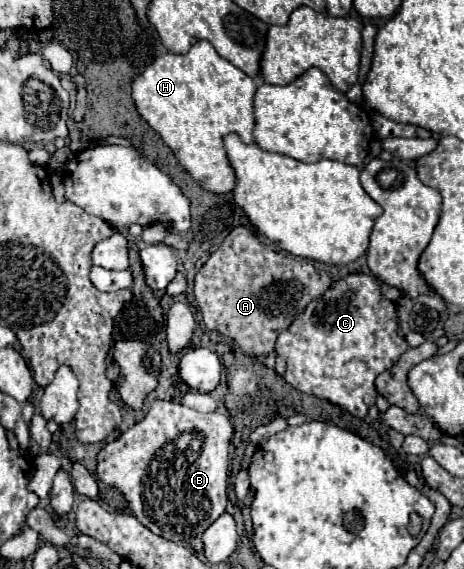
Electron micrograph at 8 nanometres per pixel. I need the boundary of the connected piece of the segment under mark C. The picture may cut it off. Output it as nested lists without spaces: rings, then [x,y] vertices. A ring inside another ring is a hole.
[[[352,273],[336,281],[324,295],[312,299],[304,313],[296,317],[296,321],[292,321],[292,325],[276,339],[276,353],[286,353],[288,367],[284,379],[294,389],[340,405],[342,409],[360,419],[366,417],[368,409],[376,403],[378,393],[374,387],[374,379],[384,369],[390,369],[406,349],[406,339],[398,335],[396,305],[382,295],[378,277],[364,273]]]

